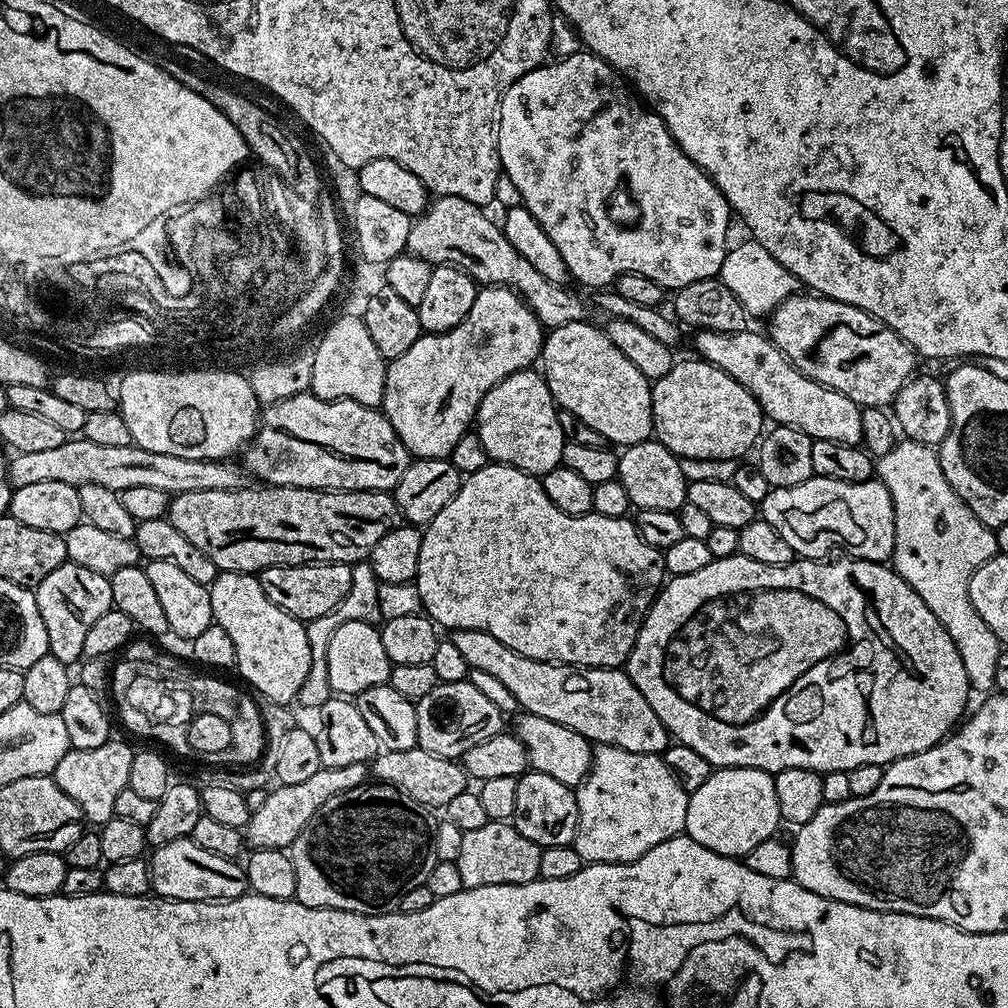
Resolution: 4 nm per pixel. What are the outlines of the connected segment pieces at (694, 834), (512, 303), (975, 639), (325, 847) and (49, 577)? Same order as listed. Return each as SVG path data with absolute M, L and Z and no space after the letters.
M722 768L713 771L710 778L698 790L691 792L684 823L686 835L694 842L706 846L723 856L743 858L748 855L758 842L766 842L777 835L776 827L781 827L782 821L778 810L778 794L773 773L763 772L757 768Z
M507 286L481 287L474 298L474 306L470 306L470 314L466 314L454 330L421 334L406 354L398 354L398 358L387 365L382 411L390 426L394 426L394 434L402 438L402 446L421 460L451 457L454 446L458 446L458 438L473 427L484 395L510 374L531 369L535 365L532 363L541 359L545 335L544 325L528 309L523 296Z
M904 438L890 450L890 454L879 457L874 464L875 475L886 486L886 490L892 499L894 510L894 546L892 547L891 567L911 586L930 606L930 614L942 622L946 634L958 646L958 654L962 654L962 666L966 666L966 678L968 687L973 693L984 692L988 694L996 688L996 671L998 670L998 658L1002 651L1000 639L982 622L978 610L970 602L970 578L988 560L991 560L997 551L996 533L978 519L966 506L956 491L946 482L946 474L942 474L940 457L935 447L927 444L919 444L913 440Z
M365 782L359 788L334 794L326 806L306 822L302 834L292 843L294 878L298 878L295 900L311 908L333 908L367 916L395 912L415 888L423 889L436 865L437 817L423 804L388 784Z
M66 562L58 566L58 570L46 574L34 591L38 614L42 614L42 626L46 626L48 655L58 658L63 664L75 665L84 656L86 633L98 618L102 618L102 614L113 611L111 579L86 566Z

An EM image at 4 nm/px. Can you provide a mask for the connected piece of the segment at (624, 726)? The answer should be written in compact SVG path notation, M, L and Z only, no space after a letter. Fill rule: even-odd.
M457 628L450 638L454 646L458 646L462 658L466 658L469 669L482 670L498 678L498 682L503 682L506 690L514 694L517 705L524 712L570 726L570 730L582 734L596 746L613 744L622 750L655 756L663 754L669 746L670 737L666 726L662 726L662 718L658 718L650 702L642 698L642 690L634 686L627 671L620 668L581 668L526 658L498 642L494 634L486 634L482 630Z

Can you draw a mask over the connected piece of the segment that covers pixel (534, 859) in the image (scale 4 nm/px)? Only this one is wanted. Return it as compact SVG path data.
M488 820L479 830L464 833L456 865L465 888L481 888L495 884L525 884L539 877L538 862L542 849L530 838L522 838L515 824Z

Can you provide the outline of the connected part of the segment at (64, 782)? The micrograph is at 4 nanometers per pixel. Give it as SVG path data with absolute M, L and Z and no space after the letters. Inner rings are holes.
M116 738L108 739L94 750L71 747L50 775L58 786L62 786L65 794L70 794L70 798L78 802L85 821L89 825L99 826L114 816L114 798L118 798L118 793L128 786L133 751L133 745Z

